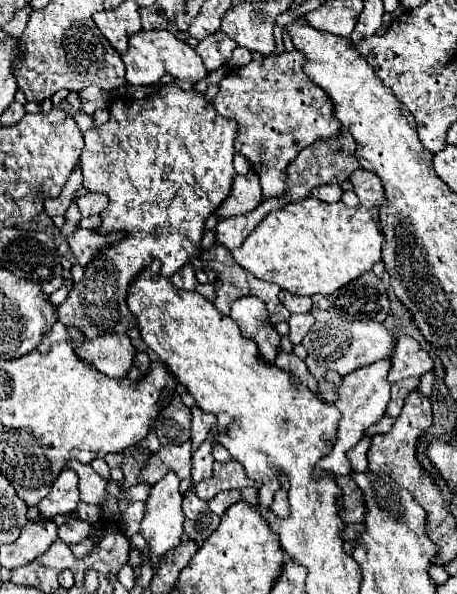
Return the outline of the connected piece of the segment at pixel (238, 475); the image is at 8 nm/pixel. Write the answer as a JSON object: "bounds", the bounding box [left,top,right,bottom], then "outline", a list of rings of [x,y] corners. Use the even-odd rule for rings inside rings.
{"bounds":[193,459,255,501],"outline":[[[231,459],[227,463],[215,463],[213,467],[213,477],[207,481],[201,481],[193,487],[193,493],[203,499],[209,501],[213,499],[217,493],[221,491],[229,491],[229,489],[245,489],[245,487],[255,487],[255,481],[249,479],[245,475],[245,469],[239,461]]]}

